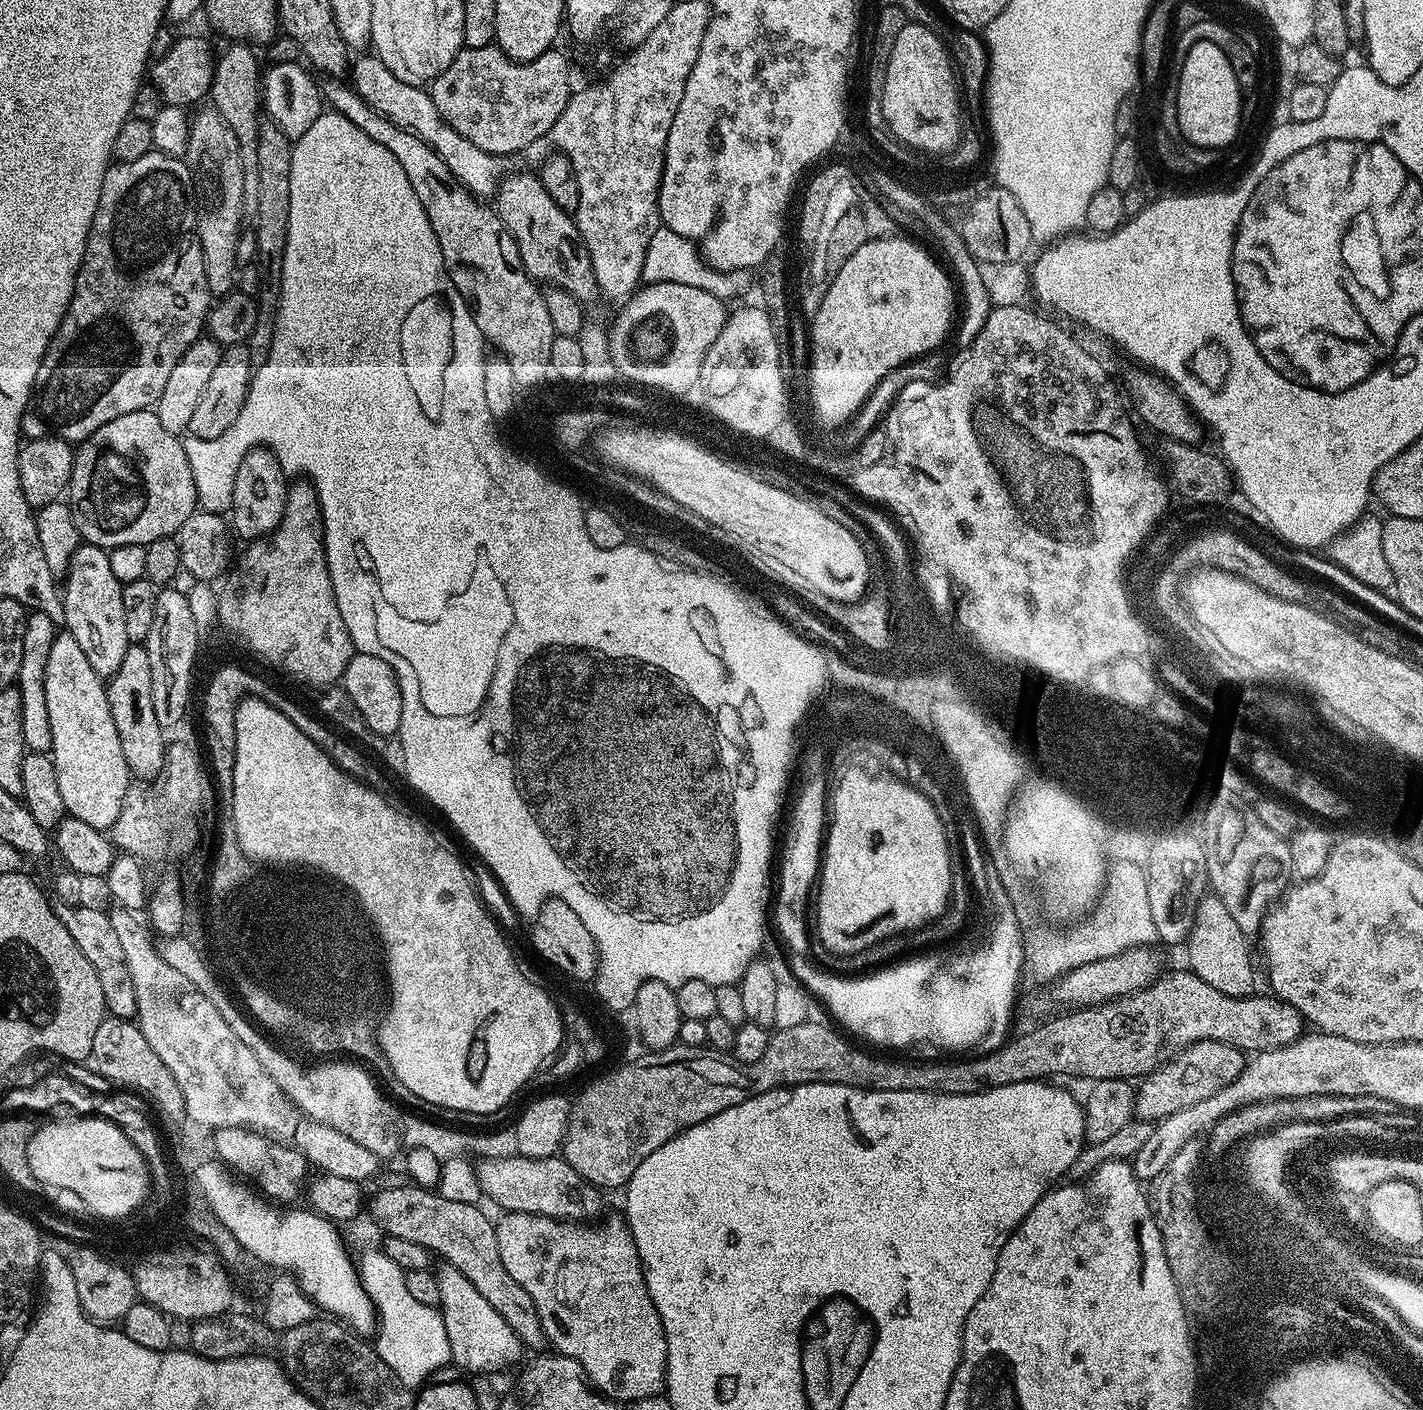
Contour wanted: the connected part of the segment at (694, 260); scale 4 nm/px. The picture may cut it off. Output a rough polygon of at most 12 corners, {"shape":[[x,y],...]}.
{"shape":[[661,226],[646,246],[644,284],[678,282],[731,302],[751,271],[719,272],[701,249]]}

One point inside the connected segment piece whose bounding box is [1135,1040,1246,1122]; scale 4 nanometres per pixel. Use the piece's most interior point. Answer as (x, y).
(1197, 1072)

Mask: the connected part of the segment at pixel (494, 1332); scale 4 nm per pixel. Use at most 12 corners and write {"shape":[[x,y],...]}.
{"shape":[[453,1264],[438,1311],[455,1367],[493,1374],[526,1356],[502,1314]]}

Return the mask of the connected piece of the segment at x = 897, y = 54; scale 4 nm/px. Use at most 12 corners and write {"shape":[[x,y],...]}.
{"shape":[[898,31],[882,95],[900,136],[947,148],[962,116],[945,41]]}

